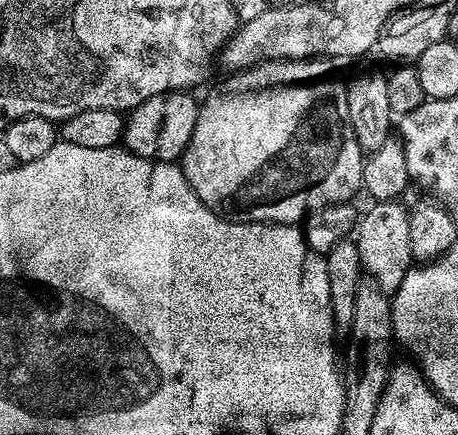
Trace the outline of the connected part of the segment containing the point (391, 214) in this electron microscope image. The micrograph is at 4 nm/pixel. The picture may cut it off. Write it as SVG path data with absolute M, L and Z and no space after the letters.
M375 201L358 219L356 241L365 277L393 296L412 268L412 243L408 233L409 209L401 201Z

